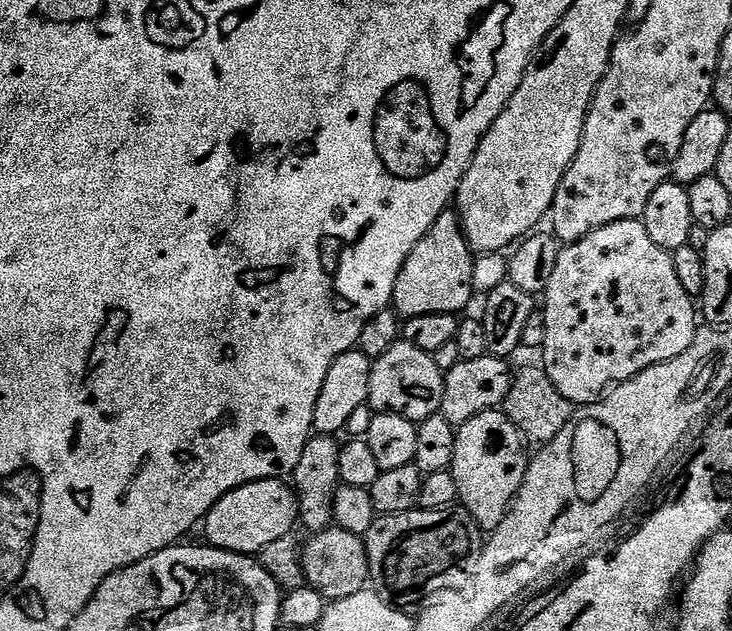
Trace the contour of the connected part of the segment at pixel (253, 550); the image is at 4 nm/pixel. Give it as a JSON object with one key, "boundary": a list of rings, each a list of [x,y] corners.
{"boundary":[[[283,479],[259,480],[250,482],[246,486],[238,486],[238,490],[230,490],[214,505],[202,521],[204,536],[213,548],[221,548],[227,552],[239,552],[241,554],[259,554],[264,547],[276,542],[283,536],[293,535],[297,527],[300,507],[296,505],[295,491]]]}

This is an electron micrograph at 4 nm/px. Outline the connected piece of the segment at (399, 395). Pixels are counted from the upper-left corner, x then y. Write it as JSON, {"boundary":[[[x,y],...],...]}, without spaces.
{"boundary":[[[398,342],[372,362],[368,404],[373,413],[393,412],[407,420],[421,421],[437,415],[442,406],[444,373],[435,365],[432,354]]]}

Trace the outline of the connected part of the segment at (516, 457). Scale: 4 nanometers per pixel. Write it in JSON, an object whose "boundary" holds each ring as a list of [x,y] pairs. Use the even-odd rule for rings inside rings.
{"boundary":[[[492,409],[475,415],[459,425],[456,434],[450,471],[457,488],[457,499],[481,530],[491,530],[505,523],[508,508],[516,499],[527,468],[527,449],[519,443],[511,417],[503,412]]]}

